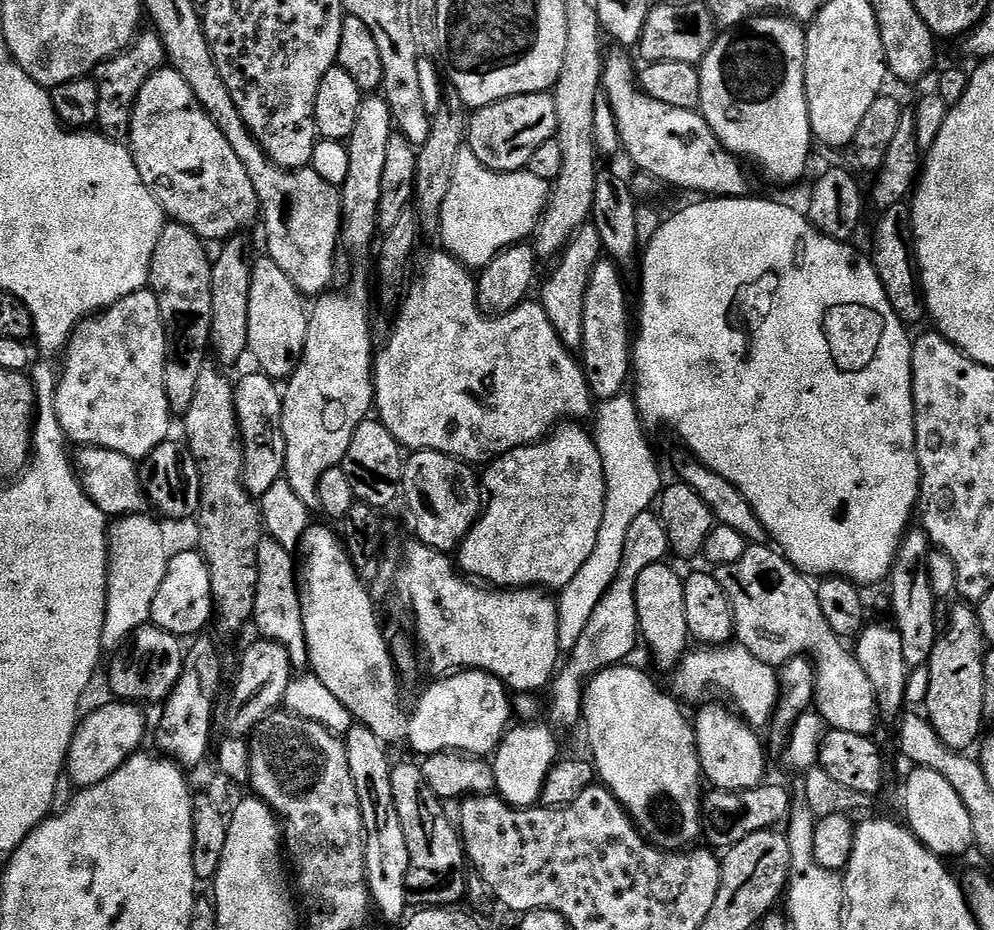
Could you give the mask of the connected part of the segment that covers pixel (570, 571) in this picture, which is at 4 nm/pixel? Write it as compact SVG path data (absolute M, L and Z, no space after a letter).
M576 422L561 423L544 439L515 448L487 465L482 488L492 501L483 505L480 519L458 549L458 568L465 577L496 590L533 586L552 590L555 584L570 583L574 574L586 566L586 558L594 554L594 542L598 542L598 530L602 526L606 482L595 439L580 427Z

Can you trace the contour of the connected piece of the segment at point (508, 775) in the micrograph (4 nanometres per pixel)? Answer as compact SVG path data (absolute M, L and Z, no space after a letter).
M532 724L513 727L501 740L492 762L500 798L516 807L533 807L540 799L542 786L561 752L555 734L546 726Z

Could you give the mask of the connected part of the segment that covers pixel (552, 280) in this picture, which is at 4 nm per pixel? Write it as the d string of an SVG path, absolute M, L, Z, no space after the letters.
M591 222L582 225L555 261L556 269L549 274L548 281L538 296L538 302L546 310L546 318L550 318L550 326L554 326L554 330L560 335L560 341L570 350L580 350L584 347L586 292L594 266L604 255L602 238L598 238L596 227Z

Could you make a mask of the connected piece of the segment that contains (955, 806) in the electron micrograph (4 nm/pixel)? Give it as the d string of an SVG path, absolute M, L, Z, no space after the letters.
M913 767L906 782L904 804L909 831L941 858L960 856L975 845L970 814L962 803L962 798L954 791L954 786L934 770Z

